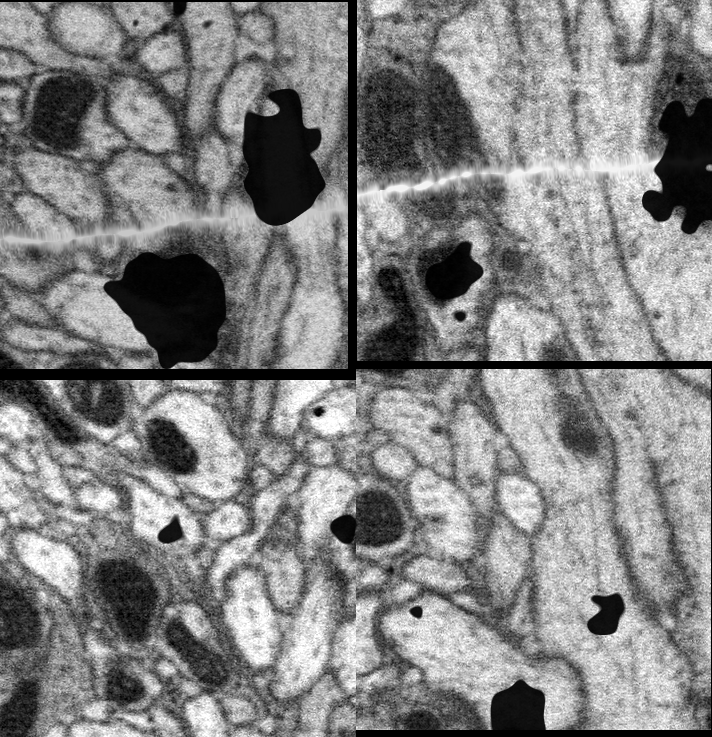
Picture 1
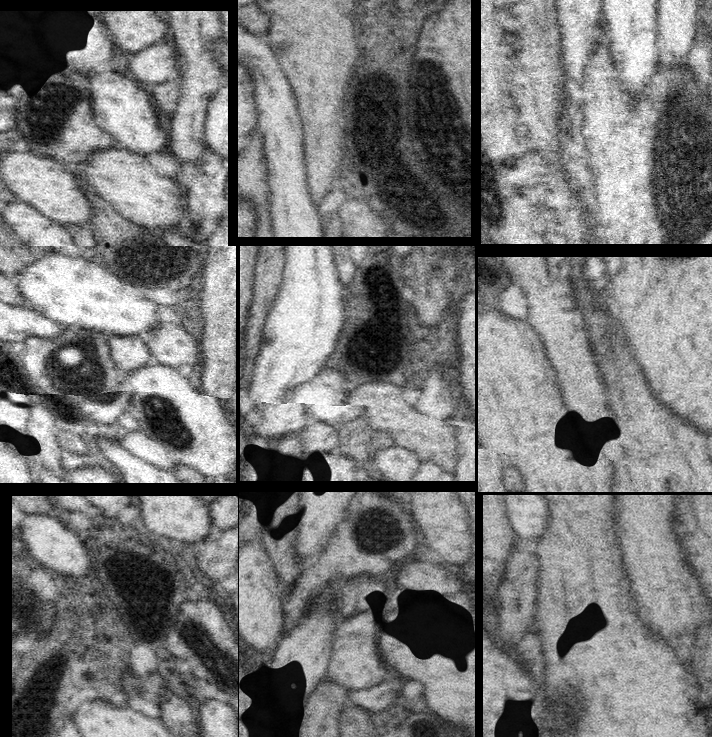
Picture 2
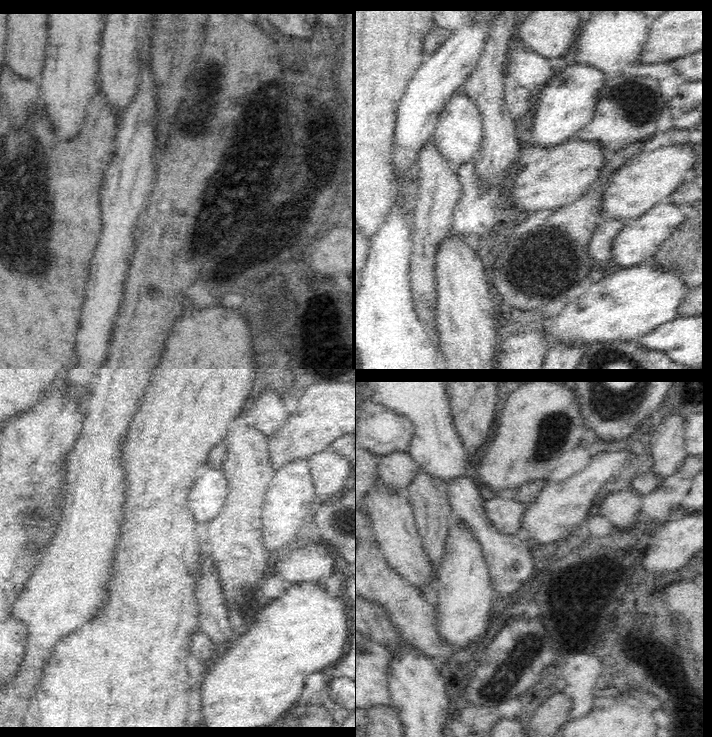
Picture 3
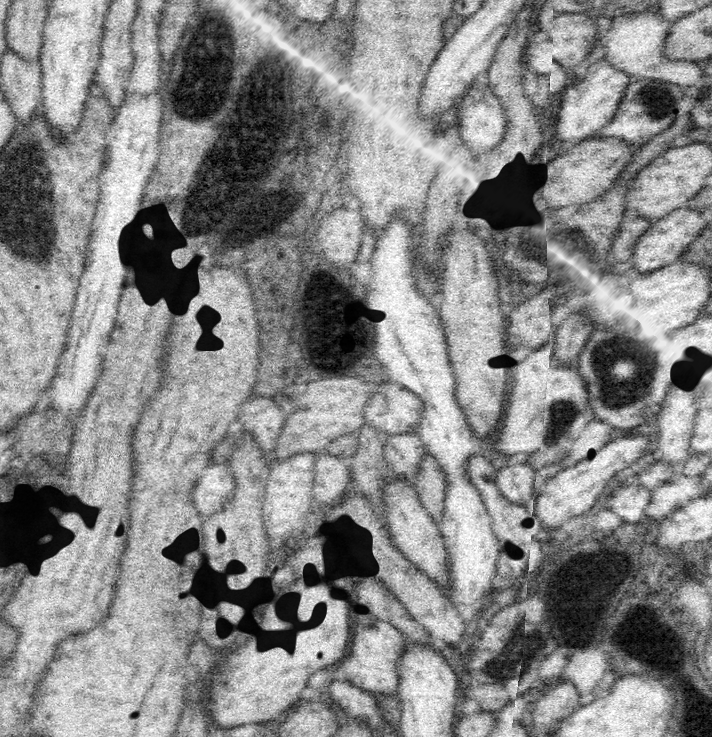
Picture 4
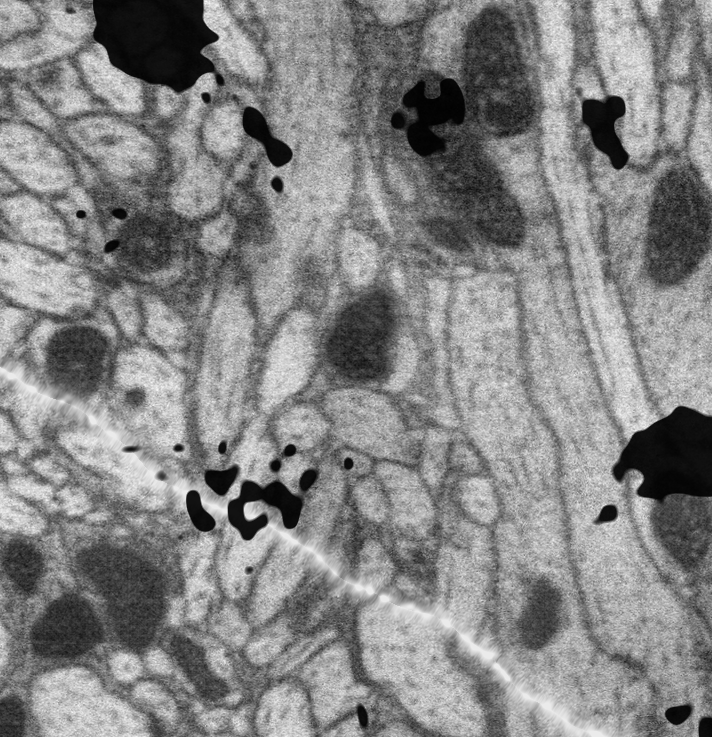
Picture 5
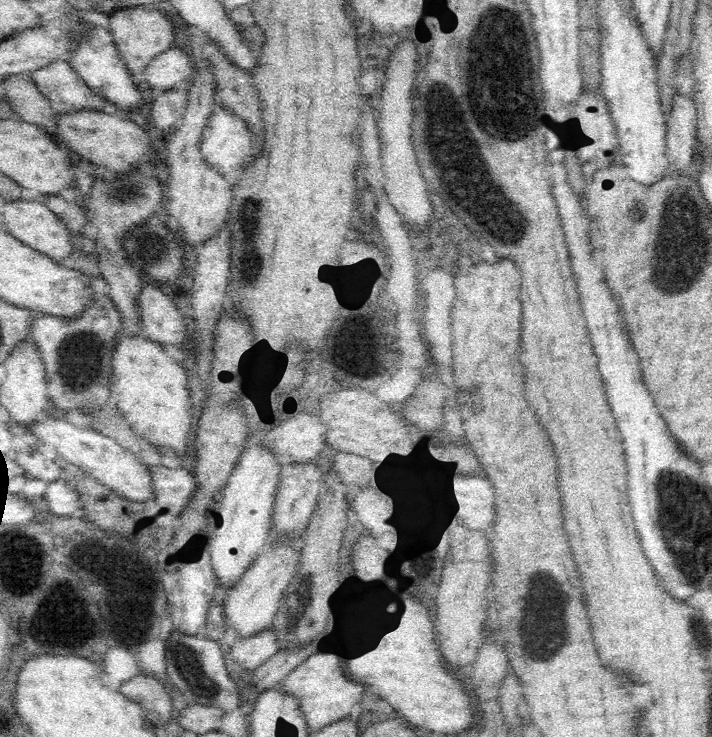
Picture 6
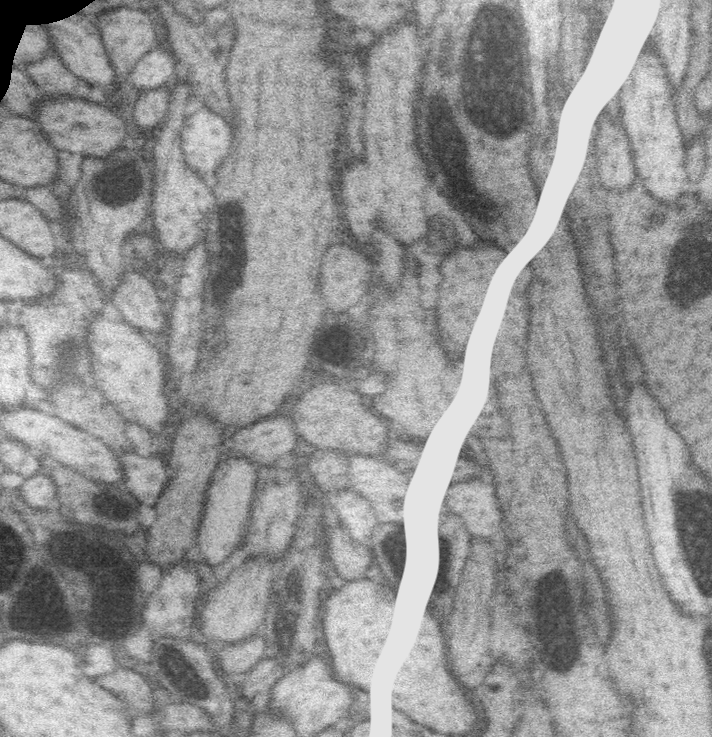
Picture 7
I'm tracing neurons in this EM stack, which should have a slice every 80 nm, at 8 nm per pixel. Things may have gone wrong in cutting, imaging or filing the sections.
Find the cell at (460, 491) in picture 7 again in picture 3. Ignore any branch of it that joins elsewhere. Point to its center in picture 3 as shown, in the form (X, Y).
(207, 497)

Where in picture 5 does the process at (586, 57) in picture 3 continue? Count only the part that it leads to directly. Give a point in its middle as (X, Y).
(66, 26)

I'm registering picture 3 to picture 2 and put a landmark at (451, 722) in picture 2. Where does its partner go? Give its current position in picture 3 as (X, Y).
(270, 710)

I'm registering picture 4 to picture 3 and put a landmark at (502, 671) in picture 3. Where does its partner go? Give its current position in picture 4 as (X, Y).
(507, 644)

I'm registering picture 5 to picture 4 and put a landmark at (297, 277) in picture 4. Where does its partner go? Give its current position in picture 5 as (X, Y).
(405, 288)

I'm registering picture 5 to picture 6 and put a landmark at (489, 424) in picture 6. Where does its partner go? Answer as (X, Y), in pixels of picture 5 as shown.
(484, 421)

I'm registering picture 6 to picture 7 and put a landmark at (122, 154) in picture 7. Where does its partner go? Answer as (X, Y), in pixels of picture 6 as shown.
(133, 158)

